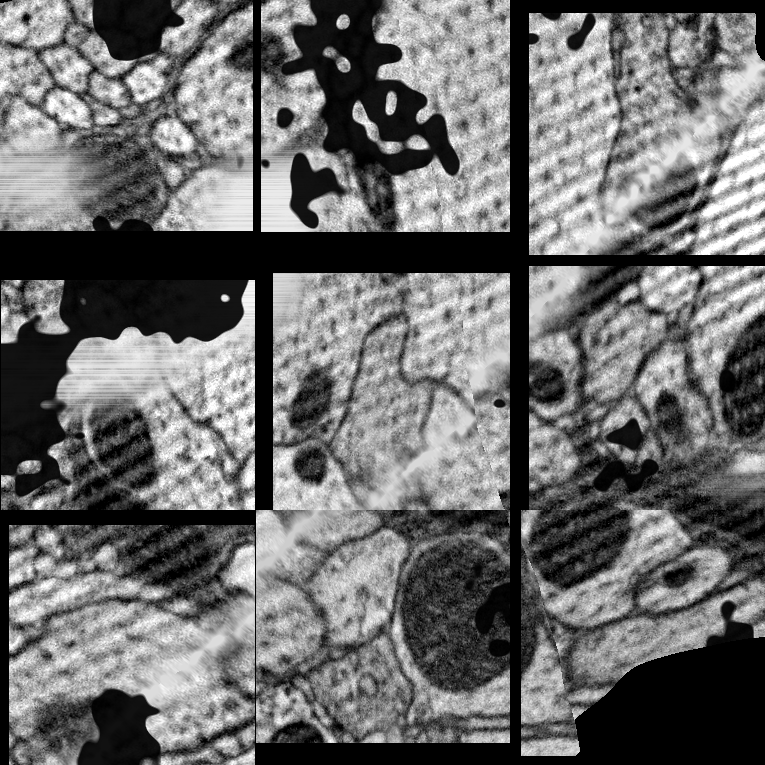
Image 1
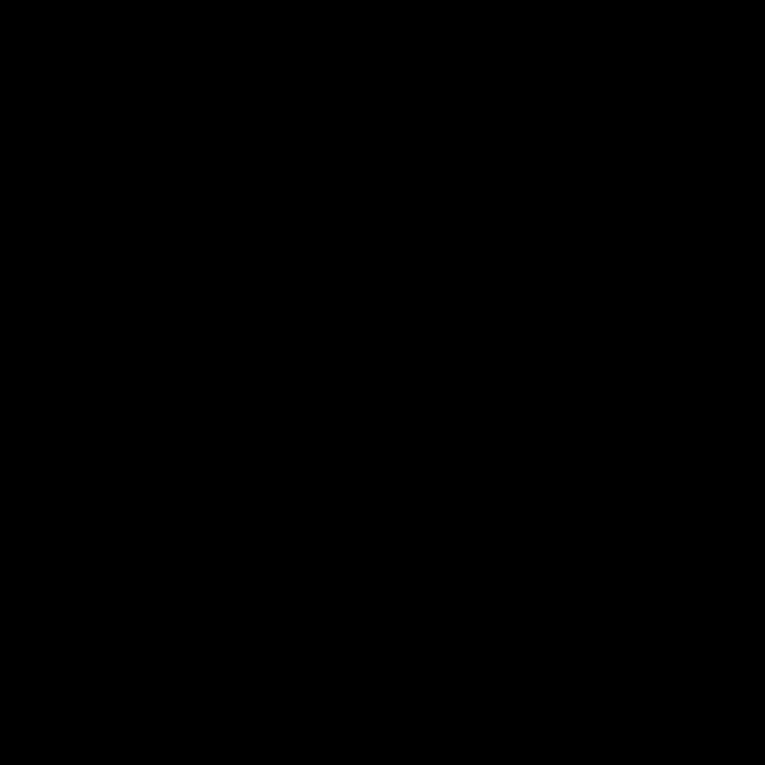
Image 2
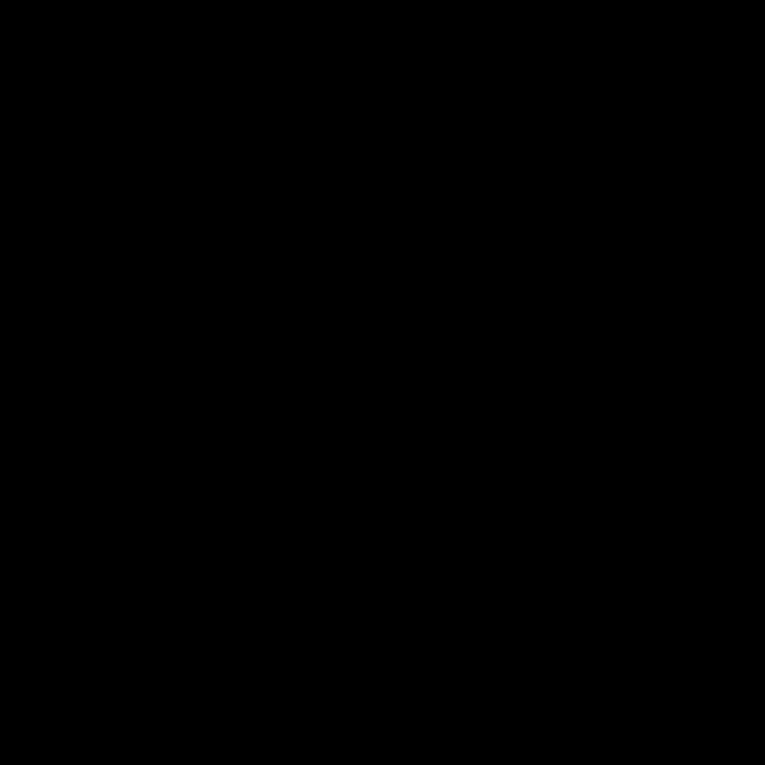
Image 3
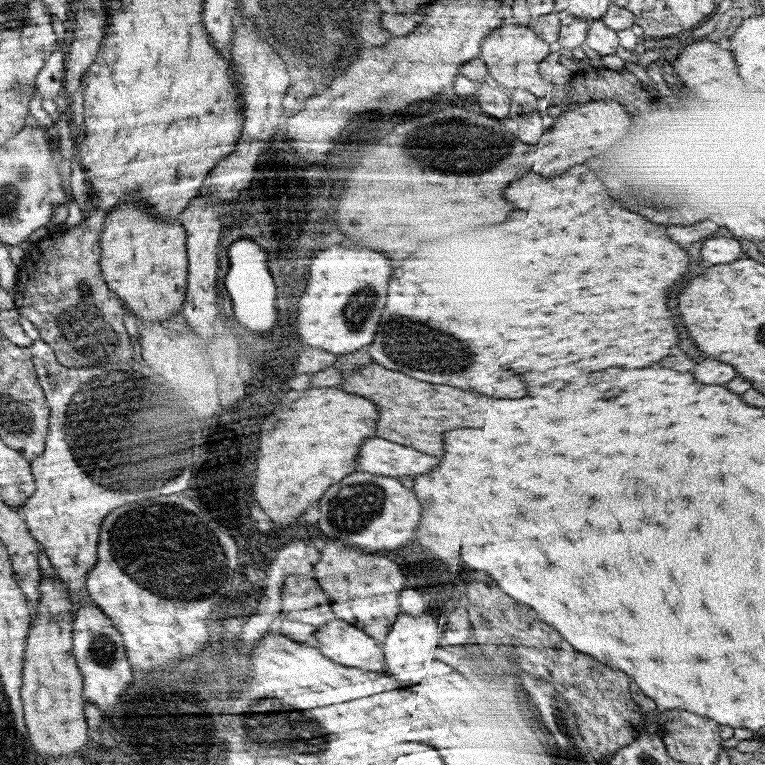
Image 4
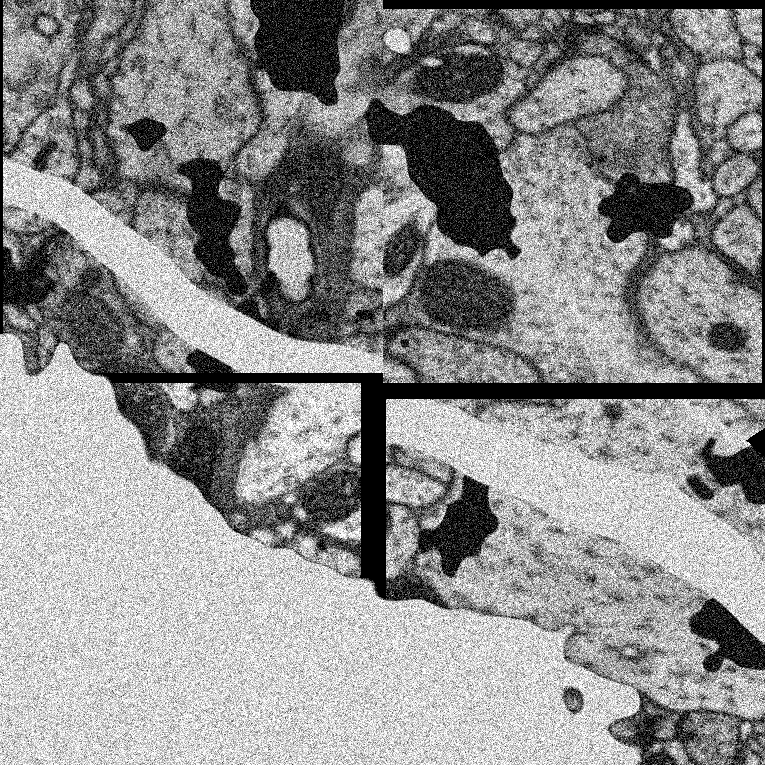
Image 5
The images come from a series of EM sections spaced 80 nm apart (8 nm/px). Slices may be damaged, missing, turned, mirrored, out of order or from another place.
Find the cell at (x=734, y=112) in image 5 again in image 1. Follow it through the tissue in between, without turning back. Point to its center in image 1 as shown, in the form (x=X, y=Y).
(x=30, y=130)

